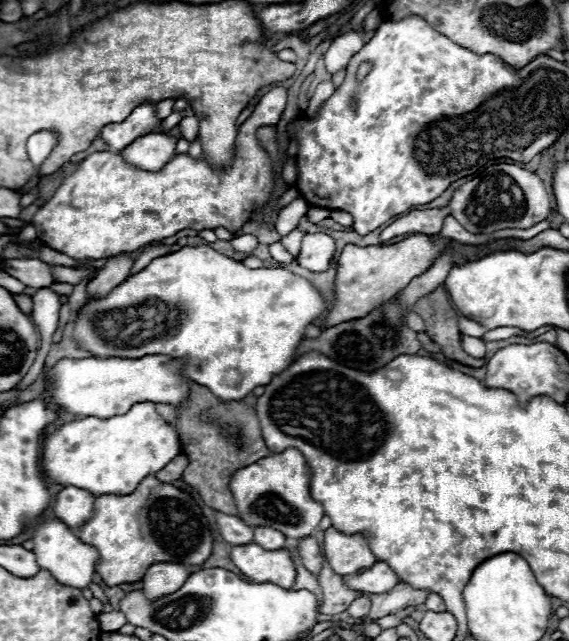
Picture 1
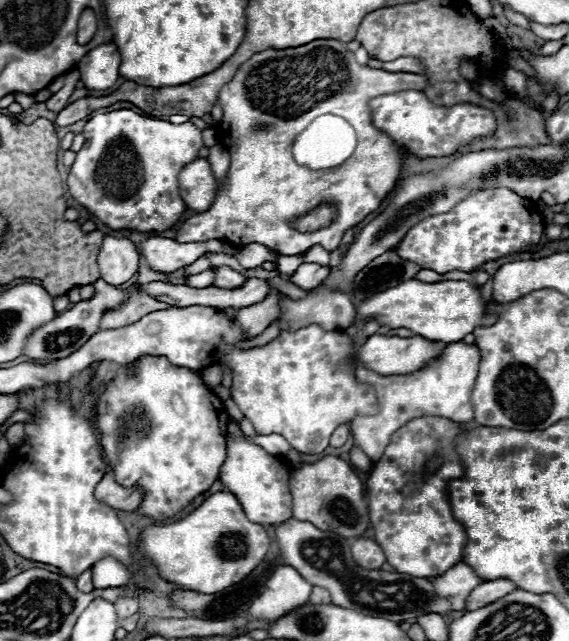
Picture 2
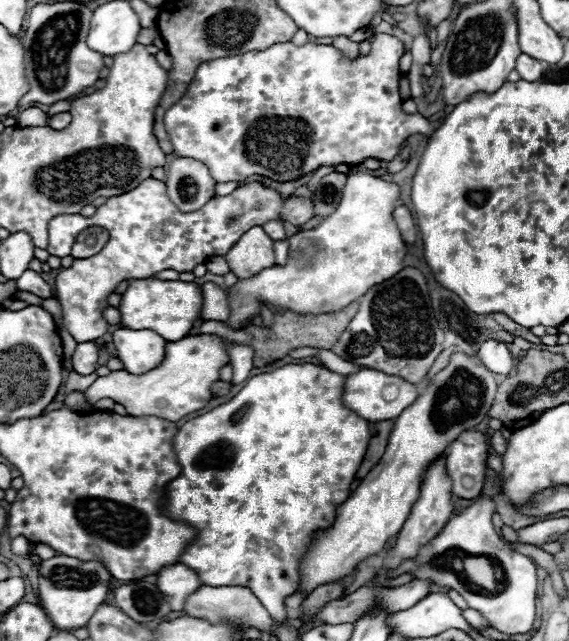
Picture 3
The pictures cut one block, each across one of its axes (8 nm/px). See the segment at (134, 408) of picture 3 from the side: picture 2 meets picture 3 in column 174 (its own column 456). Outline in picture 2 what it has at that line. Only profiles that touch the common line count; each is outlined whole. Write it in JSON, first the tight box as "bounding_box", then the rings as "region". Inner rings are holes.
{"bounding_box":[352,342,480,462],"region":[[[450,342],[444,348],[444,352],[438,358],[434,358],[428,366],[406,376],[404,374],[380,376],[366,368],[356,368],[358,382],[370,384],[376,390],[378,414],[356,416],[352,420],[354,444],[360,446],[370,456],[372,462],[376,462],[384,454],[384,448],[390,444],[392,434],[414,418],[442,416],[454,422],[470,422],[474,418],[470,404],[470,390],[476,382],[478,364],[480,364],[480,350],[474,344]]]}

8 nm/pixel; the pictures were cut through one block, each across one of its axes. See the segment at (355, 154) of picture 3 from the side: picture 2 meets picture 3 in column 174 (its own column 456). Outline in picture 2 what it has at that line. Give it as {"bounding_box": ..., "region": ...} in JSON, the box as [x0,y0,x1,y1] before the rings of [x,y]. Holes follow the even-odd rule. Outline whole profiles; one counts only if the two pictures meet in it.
{"bounding_box":[370,90,498,160],"region":[[[400,90],[376,96],[370,100],[370,108],[374,126],[422,160],[454,156],[458,154],[460,146],[466,146],[478,138],[494,136],[498,128],[496,116],[488,108],[466,102],[454,106],[436,106],[420,90]]]}

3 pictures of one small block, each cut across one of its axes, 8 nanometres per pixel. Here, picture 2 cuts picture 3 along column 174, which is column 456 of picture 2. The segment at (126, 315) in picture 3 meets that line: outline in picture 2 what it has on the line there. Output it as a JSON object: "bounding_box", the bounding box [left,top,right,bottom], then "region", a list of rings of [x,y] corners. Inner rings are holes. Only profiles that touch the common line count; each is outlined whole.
{"bounding_box":[356,278,496,344],"region":[[[416,278],[398,282],[396,286],[386,288],[382,292],[366,298],[356,310],[356,322],[372,322],[372,320],[376,320],[380,326],[388,326],[388,328],[408,328],[414,334],[420,334],[428,340],[440,340],[446,344],[462,340],[466,334],[470,334],[478,326],[488,326],[488,324],[496,322],[496,318],[486,312],[486,304],[480,300],[480,290],[474,288],[472,284],[468,284],[464,280],[444,280],[444,282],[426,284]]]}

